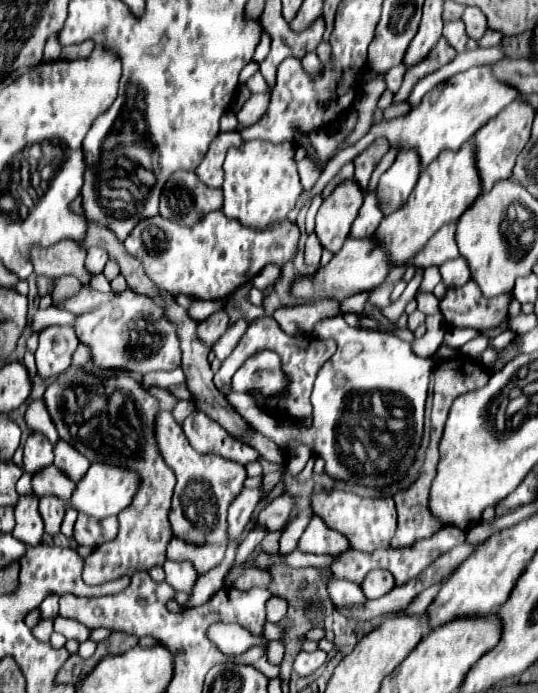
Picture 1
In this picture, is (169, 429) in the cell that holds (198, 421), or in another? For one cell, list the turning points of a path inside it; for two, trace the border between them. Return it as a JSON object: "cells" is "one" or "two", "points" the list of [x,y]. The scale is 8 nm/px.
{"cells":"two","points":[[182,426],[185,436],[187,436],[191,446],[197,452],[201,454],[216,454],[223,456],[223,458],[234,460],[236,463],[246,465]]}

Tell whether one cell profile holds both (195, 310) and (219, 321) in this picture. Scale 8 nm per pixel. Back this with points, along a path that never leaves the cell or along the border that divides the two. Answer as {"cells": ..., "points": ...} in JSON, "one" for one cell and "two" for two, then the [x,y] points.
{"cells":"two","points":[[200,321],[206,320],[209,316],[211,316],[211,314],[213,314],[213,312],[216,312],[217,310],[220,310],[221,308],[225,307]]}

